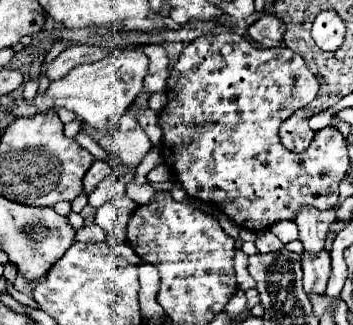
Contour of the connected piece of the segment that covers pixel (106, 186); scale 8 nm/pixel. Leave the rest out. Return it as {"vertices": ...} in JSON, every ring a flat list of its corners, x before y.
{"vertices":[[113,172,105,180,101,180,101,184,97,184,95,190,89,194,89,206,99,208,103,202,111,198,123,198,123,196,125,196,125,186,119,180,119,174]]}

